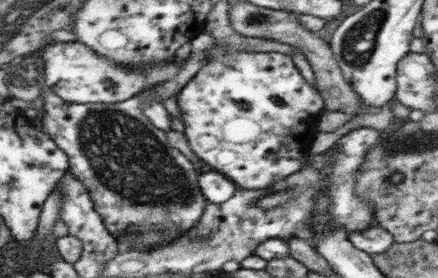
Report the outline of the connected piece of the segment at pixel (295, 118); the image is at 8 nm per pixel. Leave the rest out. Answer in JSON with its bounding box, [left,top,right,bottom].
[177,52,323,190]

